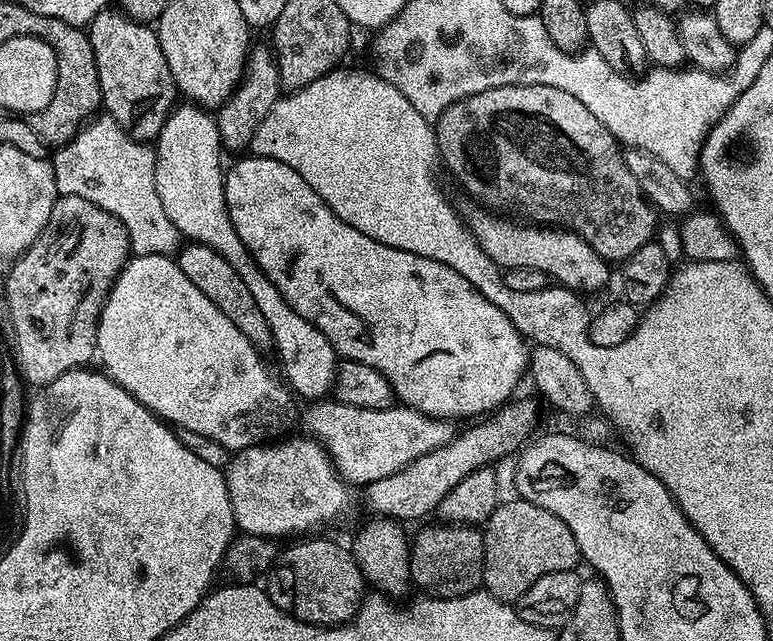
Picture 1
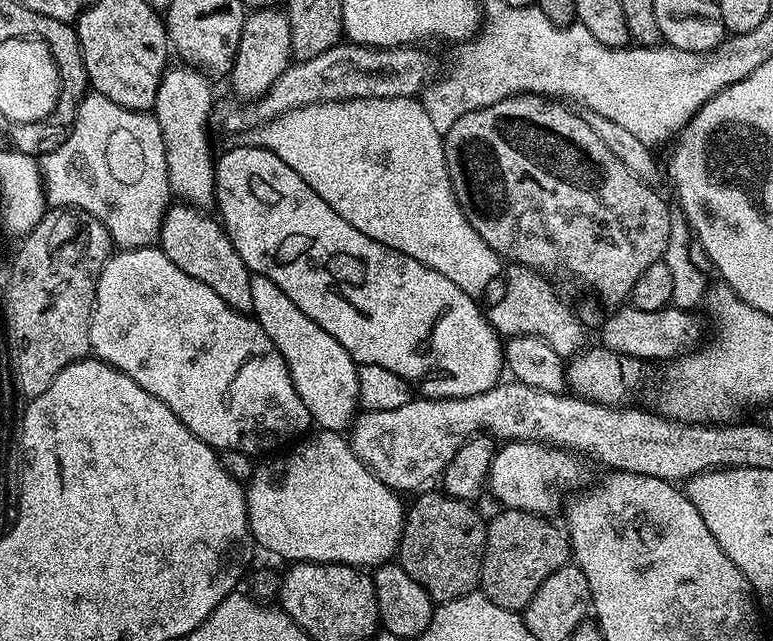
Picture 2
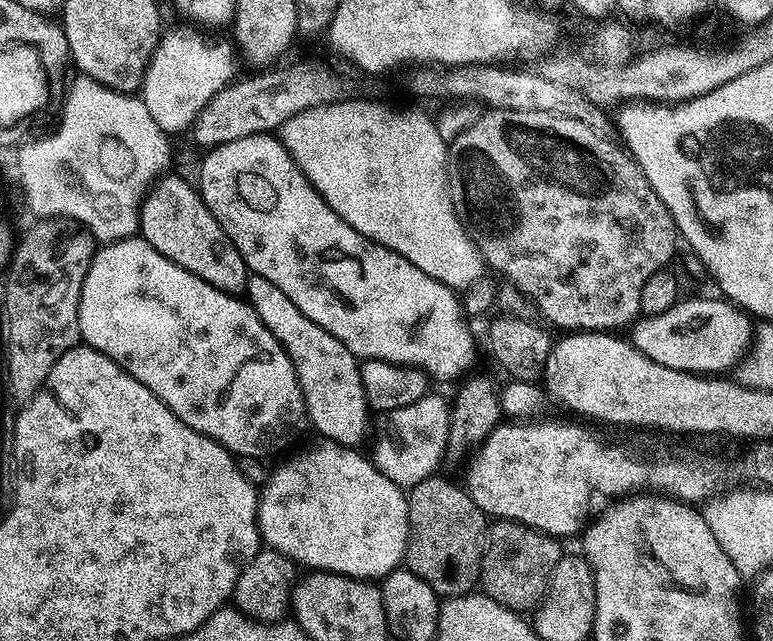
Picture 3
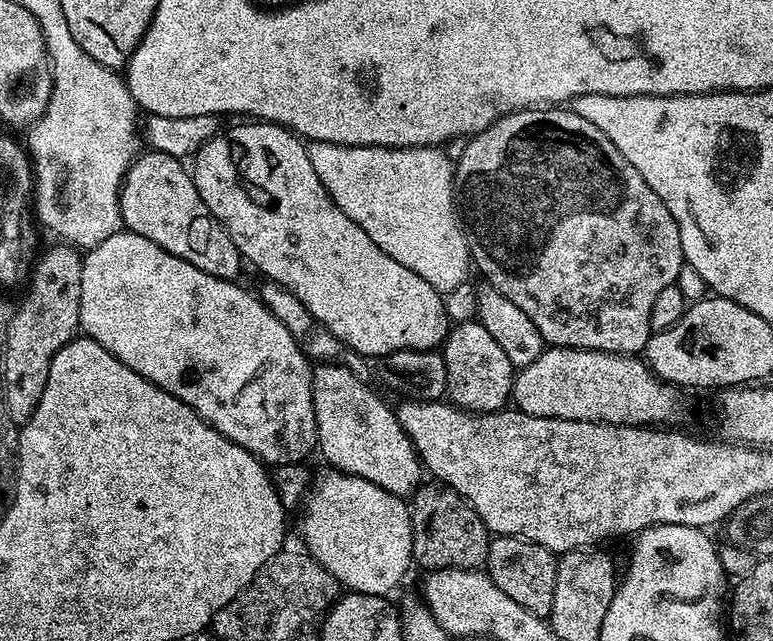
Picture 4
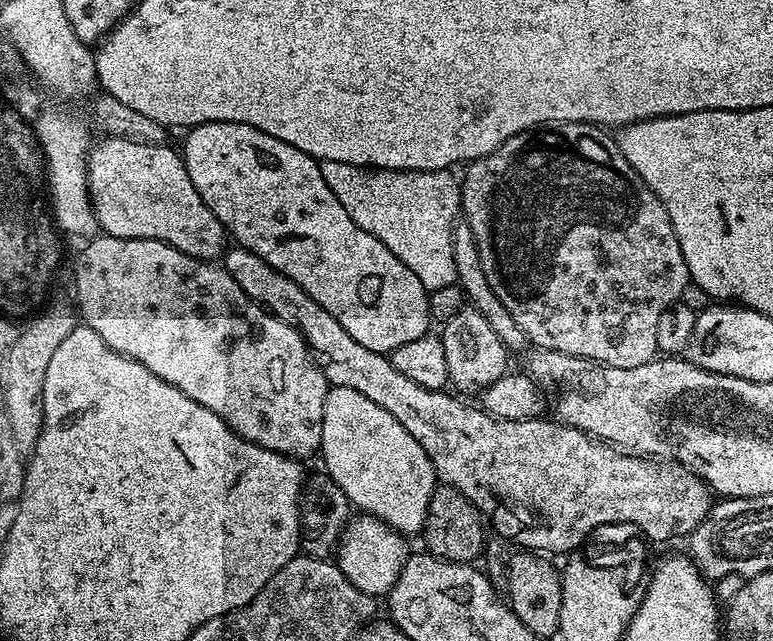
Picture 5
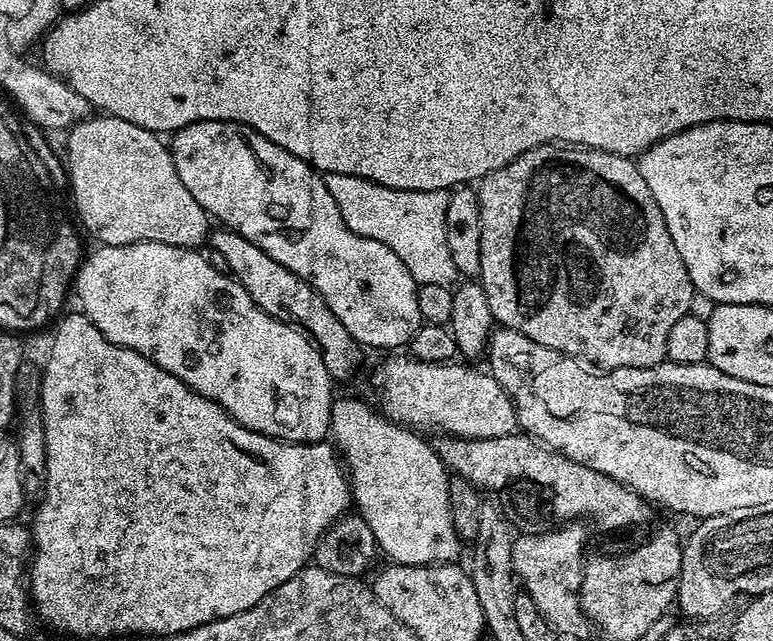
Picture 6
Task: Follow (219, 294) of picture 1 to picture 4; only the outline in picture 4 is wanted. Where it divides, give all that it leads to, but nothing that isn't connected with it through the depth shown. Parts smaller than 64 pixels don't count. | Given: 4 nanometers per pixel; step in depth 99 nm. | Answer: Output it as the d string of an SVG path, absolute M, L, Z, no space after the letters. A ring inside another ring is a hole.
M144 150L133 160L120 188L120 218L127 231L150 238L162 250L190 262L190 266L198 266L198 270L206 270L214 278L237 279L242 265L240 252L202 202L191 171L170 154Z

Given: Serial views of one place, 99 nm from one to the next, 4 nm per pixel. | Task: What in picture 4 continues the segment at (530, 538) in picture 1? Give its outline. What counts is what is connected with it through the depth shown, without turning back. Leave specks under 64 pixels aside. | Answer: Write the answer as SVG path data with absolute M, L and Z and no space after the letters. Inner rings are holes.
M496 536L488 545L486 571L502 594L510 594L510 598L514 598L518 606L526 606L530 614L548 618L554 606L556 561L557 557L549 548L524 540L521 536Z

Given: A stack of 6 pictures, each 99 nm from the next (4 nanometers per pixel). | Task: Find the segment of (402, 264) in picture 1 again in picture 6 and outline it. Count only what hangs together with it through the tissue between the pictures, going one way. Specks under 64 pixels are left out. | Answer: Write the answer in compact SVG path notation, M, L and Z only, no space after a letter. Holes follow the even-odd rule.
M199 120L179 128L171 133L170 151L174 170L178 170L182 186L194 194L194 202L198 202L215 223L217 220L217 225L242 234L246 242L254 242L254 246L270 254L274 262L282 262L286 270L298 274L298 278L308 283L324 299L326 306L330 306L334 318L346 326L357 345L365 349L400 350L411 342L422 323L418 314L416 279L402 266L398 254L394 254L390 246L354 234L354 230L346 226L338 202L334 202L334 194L326 190L323 175L316 169L253 128L229 120Z

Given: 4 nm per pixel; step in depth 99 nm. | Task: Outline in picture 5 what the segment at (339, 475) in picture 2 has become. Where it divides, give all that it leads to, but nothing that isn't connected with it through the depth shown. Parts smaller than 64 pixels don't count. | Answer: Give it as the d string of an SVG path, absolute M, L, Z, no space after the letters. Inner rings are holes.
M360 514L349 519L344 527L344 535L340 537L338 545L338 563L342 574L346 574L346 578L358 586L358 590L373 598L384 598L394 582L398 582L398 574L410 555L408 544L405 537L388 524L383 524L378 517Z

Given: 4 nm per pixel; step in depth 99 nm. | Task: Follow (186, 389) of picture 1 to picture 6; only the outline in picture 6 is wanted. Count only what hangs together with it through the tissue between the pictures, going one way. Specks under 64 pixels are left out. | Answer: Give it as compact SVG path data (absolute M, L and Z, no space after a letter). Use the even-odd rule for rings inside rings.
M138 242L122 246L105 244L97 249L97 252L85 264L83 261L79 265L78 271L75 273L74 296L76 292L77 298L80 299L79 307L84 315L90 322L94 322L94 326L98 326L98 330L102 330L102 334L110 342L134 350L150 362L154 362L162 370L174 374L174 378L178 378L193 392L202 394L214 403L223 406L237 422L246 426L246 430L254 430L263 436L269 436L275 440L289 440L295 444L319 444L331 433L330 414L334 399L334 393L332 393L334 381L326 370L326 366L322 366L322 358L316 347L295 324L288 323L287 319L279 320L266 314L266 310L257 306L254 298L250 298L250 294L246 294L246 290L238 281L233 280L227 271L221 270L219 267L216 269L214 265L208 264L207 258L202 254L203 251L179 248L162 242Z

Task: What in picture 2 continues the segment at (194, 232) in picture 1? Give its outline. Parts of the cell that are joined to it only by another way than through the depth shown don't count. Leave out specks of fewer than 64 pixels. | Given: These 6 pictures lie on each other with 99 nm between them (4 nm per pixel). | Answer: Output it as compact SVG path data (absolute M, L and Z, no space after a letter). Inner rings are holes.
M191 66L169 67L158 86L154 115L164 135L168 186L181 201L200 210L213 203L216 194L214 152L208 145L210 117L214 107L209 77ZM253 275L250 294L254 294L251 315L266 330L266 338L278 346L278 354L286 362L286 370L302 398L302 406L312 415L312 424L325 432L343 433L358 412L357 363L346 354L338 338L330 338L314 318L306 318L274 282L265 276Z

